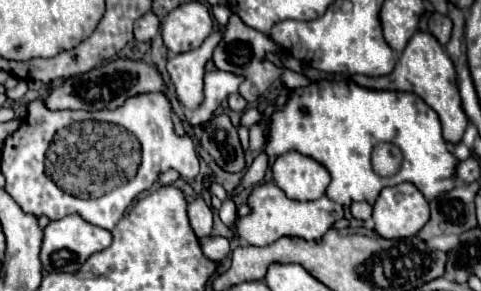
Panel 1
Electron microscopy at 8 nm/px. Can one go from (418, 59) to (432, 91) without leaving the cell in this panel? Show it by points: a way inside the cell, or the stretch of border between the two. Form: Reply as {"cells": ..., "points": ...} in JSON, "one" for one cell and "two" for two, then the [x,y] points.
{"cells":"one","points":[[427,75]]}

